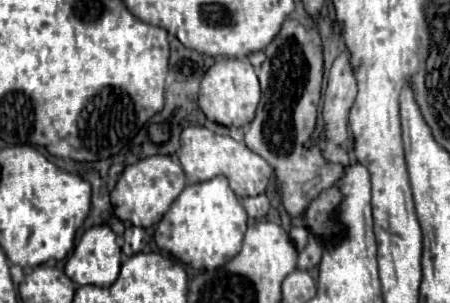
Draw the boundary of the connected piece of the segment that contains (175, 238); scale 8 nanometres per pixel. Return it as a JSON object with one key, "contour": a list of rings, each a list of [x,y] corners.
{"contour":[[[215,176],[213,180],[201,184],[189,184],[181,192],[181,196],[161,218],[155,230],[155,242],[161,250],[167,250],[187,266],[193,266],[197,270],[215,270],[239,252],[245,230],[247,214],[239,198],[229,188],[225,176]]]}

